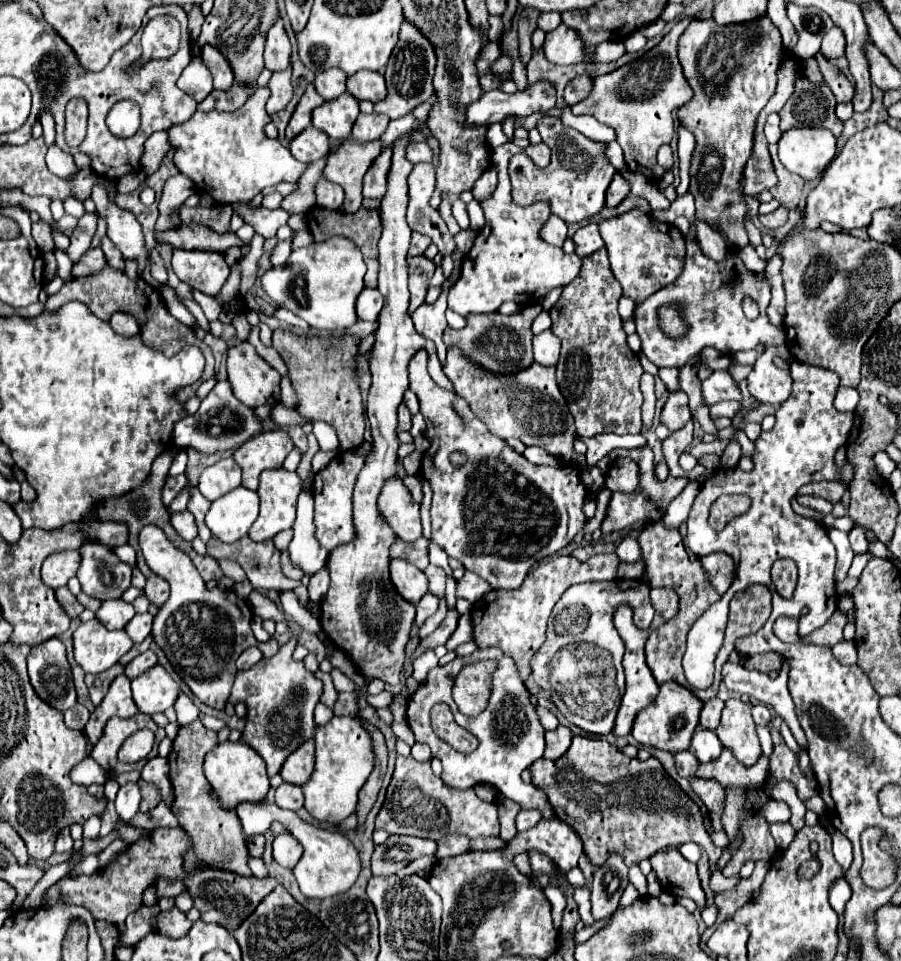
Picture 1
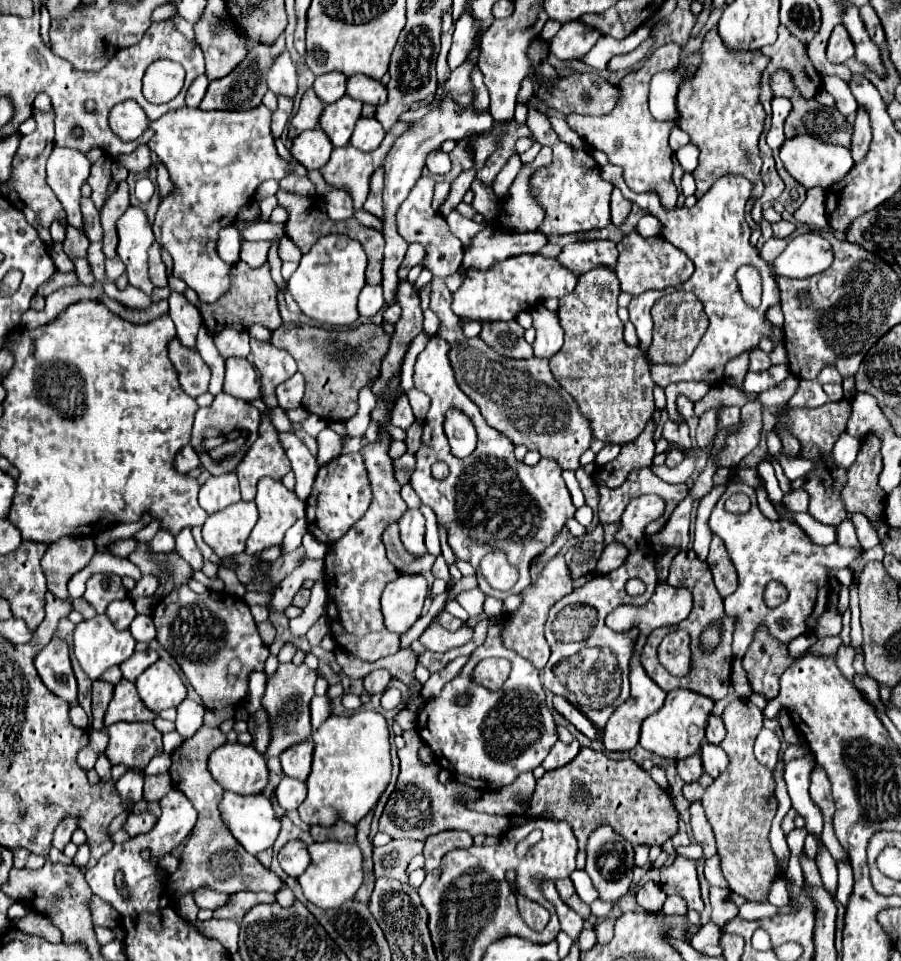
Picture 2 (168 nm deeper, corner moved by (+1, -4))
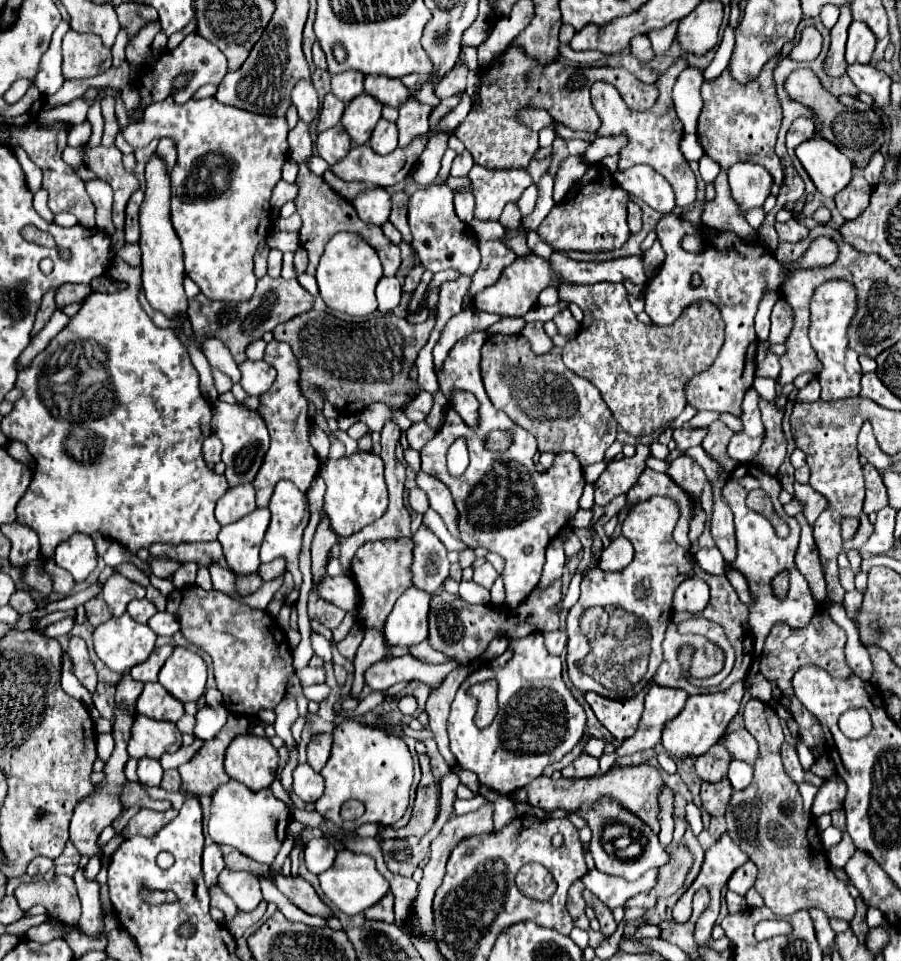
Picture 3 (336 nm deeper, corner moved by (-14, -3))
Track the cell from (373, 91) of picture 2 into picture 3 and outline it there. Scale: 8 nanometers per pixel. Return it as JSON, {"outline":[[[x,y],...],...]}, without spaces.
{"outline":[[[379,74],[365,76],[365,92],[393,108],[399,108],[401,104],[405,104],[407,98],[411,96],[411,92],[401,84],[401,80],[379,76]]]}

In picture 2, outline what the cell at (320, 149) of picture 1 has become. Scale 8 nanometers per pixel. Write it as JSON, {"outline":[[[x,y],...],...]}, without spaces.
{"outline":[[[310,129],[310,131],[300,133],[294,139],[294,145],[290,151],[300,165],[304,165],[308,171],[312,171],[312,169],[320,169],[328,163],[330,153],[332,153],[332,143],[322,129]]]}

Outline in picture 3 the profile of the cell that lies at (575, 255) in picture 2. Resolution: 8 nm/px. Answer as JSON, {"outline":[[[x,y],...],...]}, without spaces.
{"outline":[[[553,252],[551,262],[563,282],[569,284],[595,284],[595,282],[633,282],[645,286],[647,276],[639,256],[627,256],[605,262],[579,262],[565,252]]]}

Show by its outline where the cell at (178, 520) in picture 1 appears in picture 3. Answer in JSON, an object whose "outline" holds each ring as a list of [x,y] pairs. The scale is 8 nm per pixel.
{"outline":[[[217,562],[209,564],[207,568],[209,568],[209,574],[213,578],[213,588],[219,590],[219,592],[225,592],[229,596],[235,596],[239,600],[239,596],[235,594],[235,586],[233,586],[235,574],[231,574],[231,570],[227,570],[227,568],[221,568]]]}

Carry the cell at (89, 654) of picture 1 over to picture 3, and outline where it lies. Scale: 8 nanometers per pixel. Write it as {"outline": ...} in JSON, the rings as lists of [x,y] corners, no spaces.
{"outline":[[[123,614],[119,618],[111,618],[107,622],[103,622],[101,626],[95,628],[93,632],[93,644],[95,644],[95,654],[101,658],[101,662],[111,668],[113,672],[125,674],[129,672],[135,664],[141,664],[149,658],[149,654],[155,648],[155,632],[147,626],[147,624],[139,624],[135,620],[131,620],[129,614]]]}

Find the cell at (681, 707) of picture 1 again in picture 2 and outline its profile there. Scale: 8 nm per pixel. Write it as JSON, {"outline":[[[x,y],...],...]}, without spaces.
{"outline":[[[684,689],[670,691],[664,707],[660,711],[652,713],[648,719],[644,719],[642,733],[640,733],[640,745],[654,755],[660,755],[664,759],[674,759],[674,761],[686,759],[686,757],[698,753],[712,707],[714,707],[714,701],[700,693],[684,691]]]}

